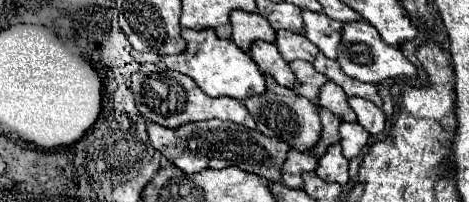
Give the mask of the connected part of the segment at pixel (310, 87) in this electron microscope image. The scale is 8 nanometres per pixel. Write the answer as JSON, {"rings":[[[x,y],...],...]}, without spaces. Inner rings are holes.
{"rings":[[[291,61],[289,67],[291,67],[291,71],[297,77],[297,81],[295,81],[295,85],[291,89],[297,95],[307,97],[309,101],[317,101],[319,89],[321,89],[321,85],[327,83],[327,77],[321,75],[321,73],[317,73],[313,69],[313,65],[311,63],[305,63],[305,61]]]}

